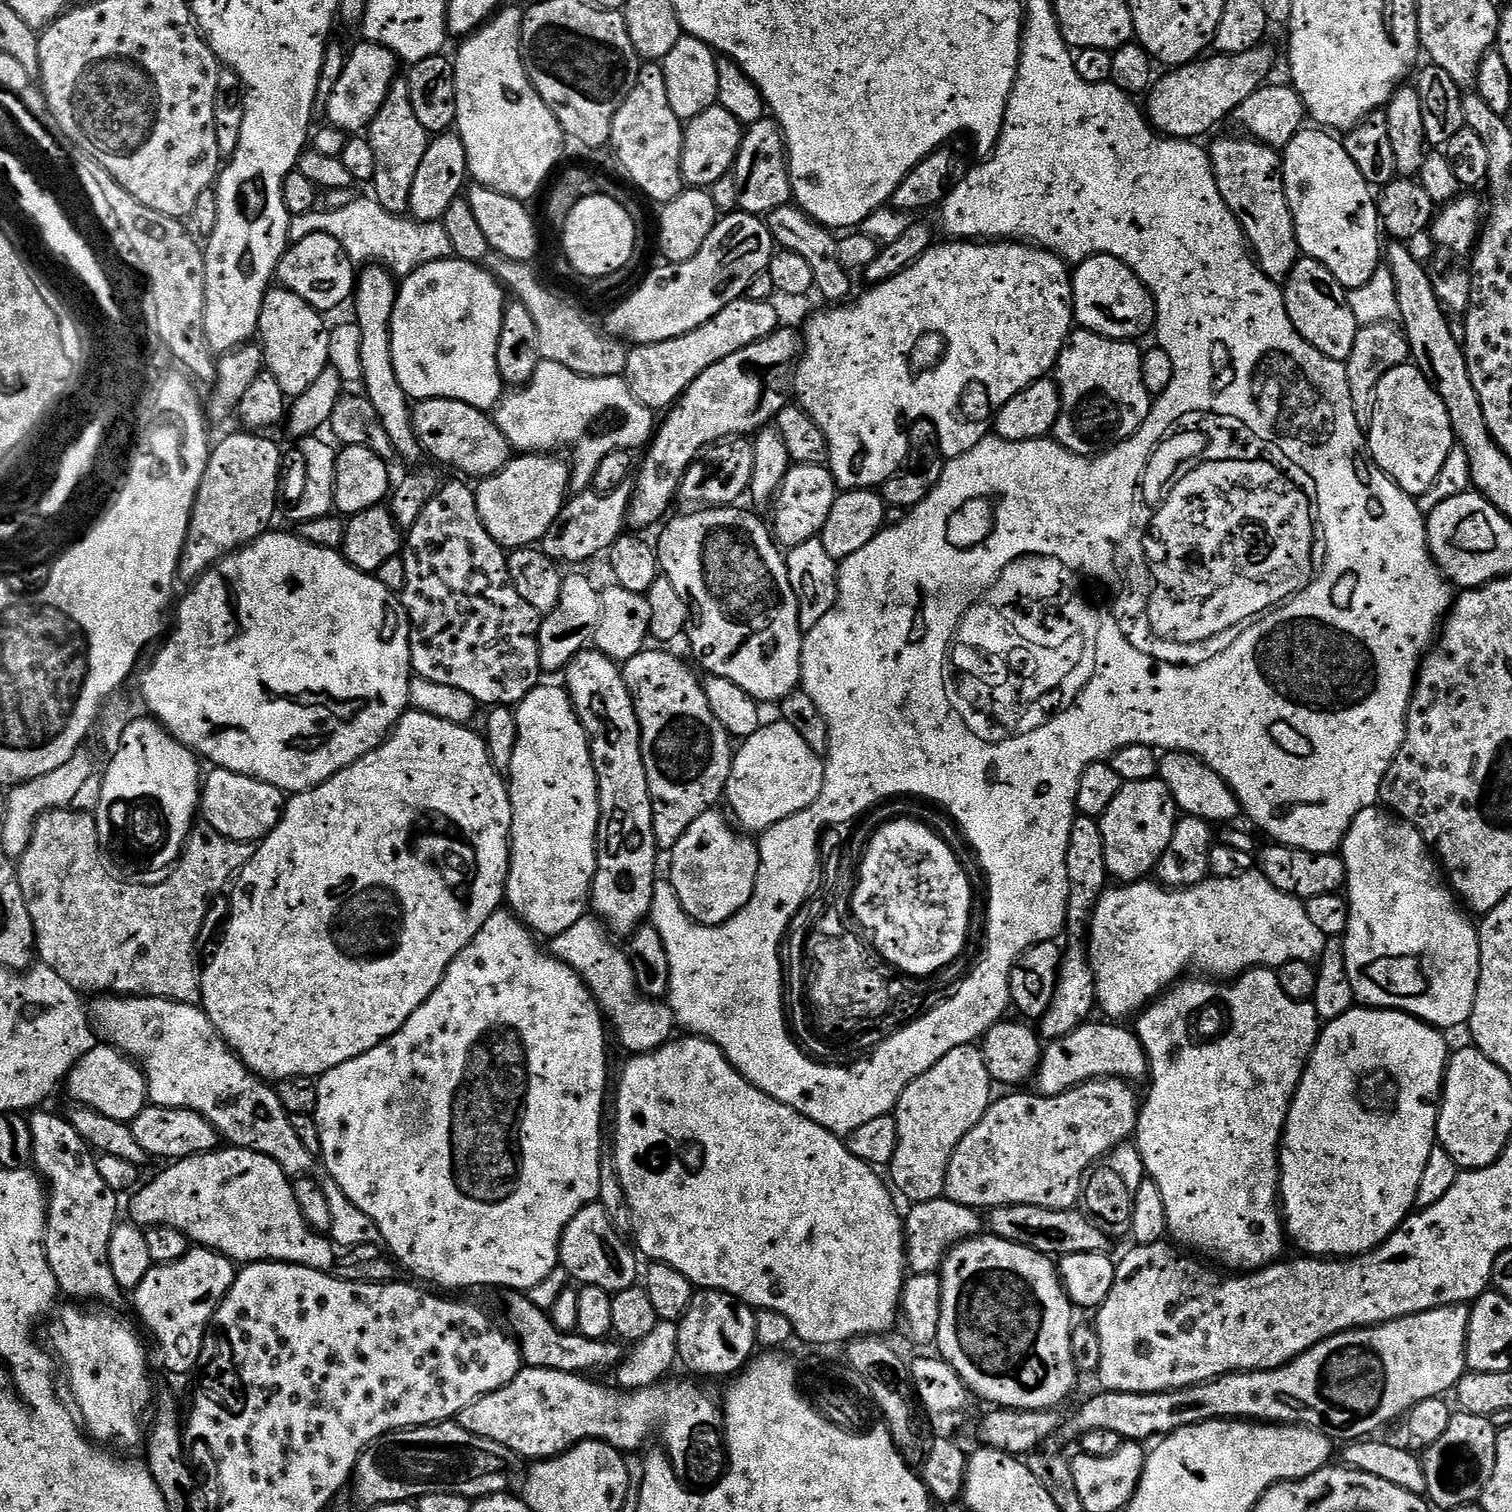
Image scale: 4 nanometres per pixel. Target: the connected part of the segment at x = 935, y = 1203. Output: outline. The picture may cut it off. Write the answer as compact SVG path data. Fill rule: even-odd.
M947 1198L912 1204L906 1212L906 1264L915 1274L939 1273L948 1251L982 1232L982 1216L970 1206L962 1206Z

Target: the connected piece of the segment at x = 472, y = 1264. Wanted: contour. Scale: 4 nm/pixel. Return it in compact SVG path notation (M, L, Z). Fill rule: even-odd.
M508 910L494 913L486 922L486 926L482 926L482 930L478 930L476 937L456 955L452 965L444 971L442 982L434 990L434 994L430 994L430 998L426 998L426 1002L422 1006L418 1006L418 1010L414 1010L414 1014L410 1014L408 1021L394 1035L388 1037L387 1040L383 1040L378 1046L374 1046L374 1050L370 1050L358 1058L350 1058L350 1062L342 1062L342 1066L334 1066L316 1080L318 1102L316 1103L314 1121L316 1120L316 1132L320 1135L320 1152L324 1155L324 1168L328 1171L327 1175L334 1182L338 1182L342 1194L346 1194L346 1198L350 1198L350 1202L354 1202L354 1206L358 1206L358 1210L362 1210L362 1214L369 1216L374 1222L374 1226L378 1226L380 1239L386 1245L386 1248L388 1244L389 1250L393 1252L391 1255L394 1257L395 1263L399 1267L401 1264L406 1271L413 1272L417 1276L417 1278L415 1277L417 1281L429 1280L430 1283L441 1284L444 1288L472 1287L532 1290L528 1288L538 1287L552 1271L557 1271L560 1263L560 1239L566 1230L566 1226L574 1218L574 1214L578 1214L578 1210L582 1210L588 1204L597 1203L600 1199L600 1187L598 1186L598 1170L600 1169L600 1154L602 1151L600 1123L604 1120L604 1095L607 1092L609 1095L610 1092L610 1084L608 1088L608 1044L604 1041L604 1024L606 1028L606 1020L601 1013L600 1005L596 1003L596 999L592 996L592 991L584 985L580 975L569 964L562 963L561 960L556 959L545 949L544 953L540 949L539 942L541 943L532 929L519 916Z

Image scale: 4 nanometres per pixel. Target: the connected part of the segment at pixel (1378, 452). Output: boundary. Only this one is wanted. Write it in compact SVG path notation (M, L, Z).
M1415 363L1398 364L1382 374L1374 393L1372 421L1366 424L1368 455L1404 493L1418 498L1434 486L1446 458L1457 443L1438 390Z

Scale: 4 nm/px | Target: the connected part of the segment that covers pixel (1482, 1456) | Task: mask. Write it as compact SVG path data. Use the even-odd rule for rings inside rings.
M1460 1412L1453 1415L1450 1426L1446 1426L1446 1431L1442 1433L1442 1438L1423 1449L1426 1496L1435 1507L1437 1504L1440 1508L1455 1510L1458 1506L1479 1501L1486 1482L1490 1482L1490 1474L1494 1474L1497 1431L1489 1417Z

